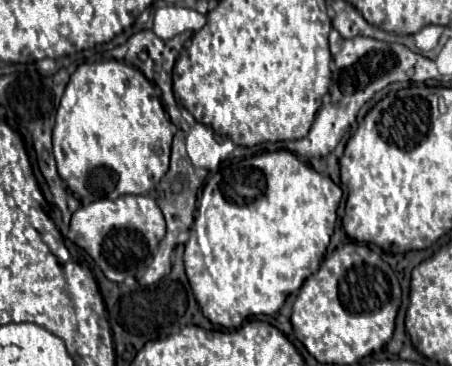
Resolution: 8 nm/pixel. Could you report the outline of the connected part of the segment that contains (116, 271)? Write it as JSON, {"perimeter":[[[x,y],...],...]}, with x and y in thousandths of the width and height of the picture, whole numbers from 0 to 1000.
{"perimeter":[[[270,533],[257,549],[221,544],[177,566],[159,587],[150,653],[181,675],[243,768],[270,773],[279,757],[310,762],[319,751],[354,658],[363,653],[363,637],[363,587],[336,538]]]}

